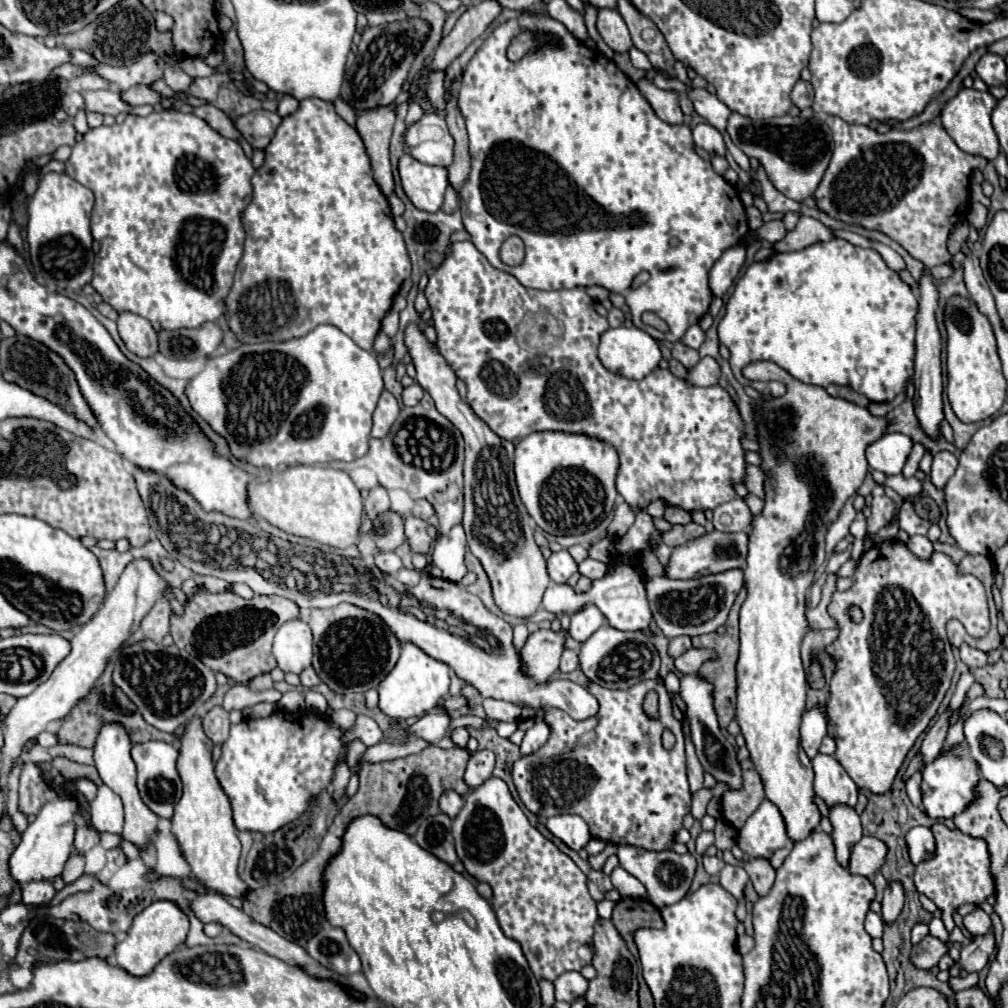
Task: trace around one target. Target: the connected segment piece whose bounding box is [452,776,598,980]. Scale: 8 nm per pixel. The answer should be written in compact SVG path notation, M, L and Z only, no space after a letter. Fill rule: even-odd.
M490 776L466 796L464 808L452 822L452 834L466 872L492 886L498 924L522 946L536 978L556 980L562 972L590 964L590 940L598 912L588 894L586 876L528 822L504 780Z

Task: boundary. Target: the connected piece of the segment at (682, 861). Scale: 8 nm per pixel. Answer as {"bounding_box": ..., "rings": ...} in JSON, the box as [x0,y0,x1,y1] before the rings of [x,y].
{"bounding_box":[618,846,696,908],"rings":[[[618,846],[618,860],[620,866],[624,870],[628,870],[628,874],[632,874],[634,878],[638,878],[650,896],[650,902],[660,908],[660,906],[670,906],[676,904],[678,900],[682,900],[686,896],[686,892],[690,890],[694,872],[696,872],[696,860],[692,854],[676,854],[676,852],[646,852],[640,850],[636,846]]]}

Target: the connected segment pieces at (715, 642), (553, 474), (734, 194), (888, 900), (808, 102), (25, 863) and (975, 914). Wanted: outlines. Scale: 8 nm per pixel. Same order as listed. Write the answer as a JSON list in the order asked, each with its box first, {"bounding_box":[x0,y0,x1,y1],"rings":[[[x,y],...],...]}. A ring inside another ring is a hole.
[{"bounding_box":[692,588,746,728],"rings":[[[746,588],[740,592],[740,596],[736,598],[736,604],[732,606],[732,612],[730,612],[728,622],[726,622],[728,632],[724,636],[720,636],[720,634],[704,634],[704,636],[692,638],[694,648],[708,648],[708,650],[716,652],[716,658],[706,660],[702,664],[702,668],[698,670],[698,674],[706,676],[714,684],[714,698],[716,698],[714,706],[716,706],[720,728],[726,728],[730,724],[730,720],[736,718],[736,658],[738,658],[738,646],[740,646],[740,640],[738,640],[738,610],[740,610],[744,598],[746,598]]]},{"bounding_box":[514,432,618,536],"rings":[[[534,432],[516,446],[514,474],[520,498],[534,522],[552,536],[584,534],[596,528],[612,510],[618,474],[616,450],[584,434]]]},{"bounding_box":[458,14,748,342],"rings":[[[520,14],[514,20],[508,20],[506,24],[502,24],[500,28],[496,28],[490,38],[482,44],[482,48],[474,54],[474,58],[468,62],[464,78],[462,78],[462,86],[458,92],[458,110],[462,112],[464,120],[466,120],[466,130],[468,130],[468,138],[470,138],[470,156],[472,156],[472,172],[468,182],[462,186],[460,190],[460,210],[462,210],[462,222],[464,228],[468,230],[468,234],[472,236],[472,244],[488,258],[488,262],[498,268],[504,270],[508,274],[512,274],[522,286],[526,288],[538,288],[538,290],[562,290],[562,288],[574,288],[574,286],[602,286],[610,292],[622,294],[626,298],[626,304],[630,308],[632,314],[632,322],[636,328],[648,332],[652,338],[664,342],[678,342],[684,336],[684,330],[688,330],[688,326],[698,324],[700,318],[704,314],[708,314],[710,302],[714,298],[710,286],[708,286],[708,272],[714,266],[714,262],[722,256],[724,250],[742,244],[742,240],[748,234],[748,220],[744,214],[744,206],[740,202],[738,190],[728,184],[720,174],[716,174],[712,170],[712,164],[704,158],[700,158],[694,152],[694,142],[692,142],[692,132],[686,124],[682,126],[672,126],[662,122],[652,106],[648,104],[648,100],[640,94],[640,90],[636,88],[636,84],[608,58],[600,56],[594,50],[588,50],[580,40],[576,40],[568,28],[550,18],[550,16],[532,16],[532,14]],[[522,32],[532,32],[540,46],[536,46],[534,50],[530,50],[524,58],[520,58],[518,62],[508,62],[506,58],[506,48],[510,46],[510,42],[522,34]],[[550,36],[552,42],[544,42],[544,38]],[[510,236],[518,236],[522,238],[524,246],[526,246],[526,258],[520,266],[506,266],[500,262],[498,258],[498,250],[502,246],[502,242]],[[642,270],[646,270],[650,274],[650,280],[646,284],[642,284],[640,288],[632,290],[630,284],[634,280],[636,274],[640,274]],[[644,312],[654,312],[658,314],[670,328],[668,334],[658,332],[652,326],[646,326],[642,322],[642,314]]]},{"bounding_box":[882,884,904,926],"rings":[[[888,884],[884,890],[884,900],[882,900],[882,920],[886,926],[892,926],[896,918],[902,912],[904,904],[904,890],[900,884]]]},{"bounding_box":[792,80,814,110],"rings":[[[800,80],[800,82],[794,86],[794,90],[792,90],[792,102],[794,102],[800,110],[804,110],[804,108],[812,106],[812,98],[814,98],[812,84]]]},{"bounding_box":[10,794,78,884],"rings":[[[58,794],[38,812],[36,820],[22,834],[22,842],[14,850],[10,858],[10,876],[20,884],[40,882],[40,878],[48,878],[54,882],[56,876],[62,874],[64,862],[70,858],[74,850],[74,816],[78,812],[78,802],[66,794]]]},{"bounding_box":[964,908,992,936],"rings":[[[976,908],[976,910],[972,910],[970,914],[964,916],[964,926],[972,936],[982,936],[992,928],[990,916],[980,908]]]}]

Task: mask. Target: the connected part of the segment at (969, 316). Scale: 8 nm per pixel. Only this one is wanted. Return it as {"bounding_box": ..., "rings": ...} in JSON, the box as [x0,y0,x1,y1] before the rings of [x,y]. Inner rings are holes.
{"bounding_box":[944,296,1006,422],"rings":[[[952,296],[944,308],[946,326],[946,394],[954,414],[962,422],[980,422],[996,414],[1006,400],[1006,378],[1002,374],[1000,356],[996,354],[996,336],[992,324],[980,314],[976,302],[964,296]]]}

